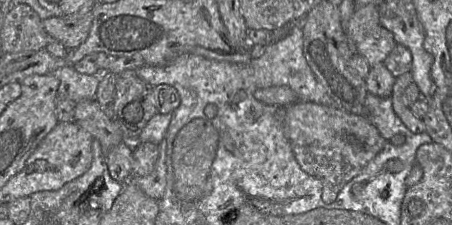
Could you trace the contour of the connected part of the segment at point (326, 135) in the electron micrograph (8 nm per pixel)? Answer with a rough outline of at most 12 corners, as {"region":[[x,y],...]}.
{"region":[[298,101],[283,108],[300,167],[322,200],[382,151],[366,117]]}

